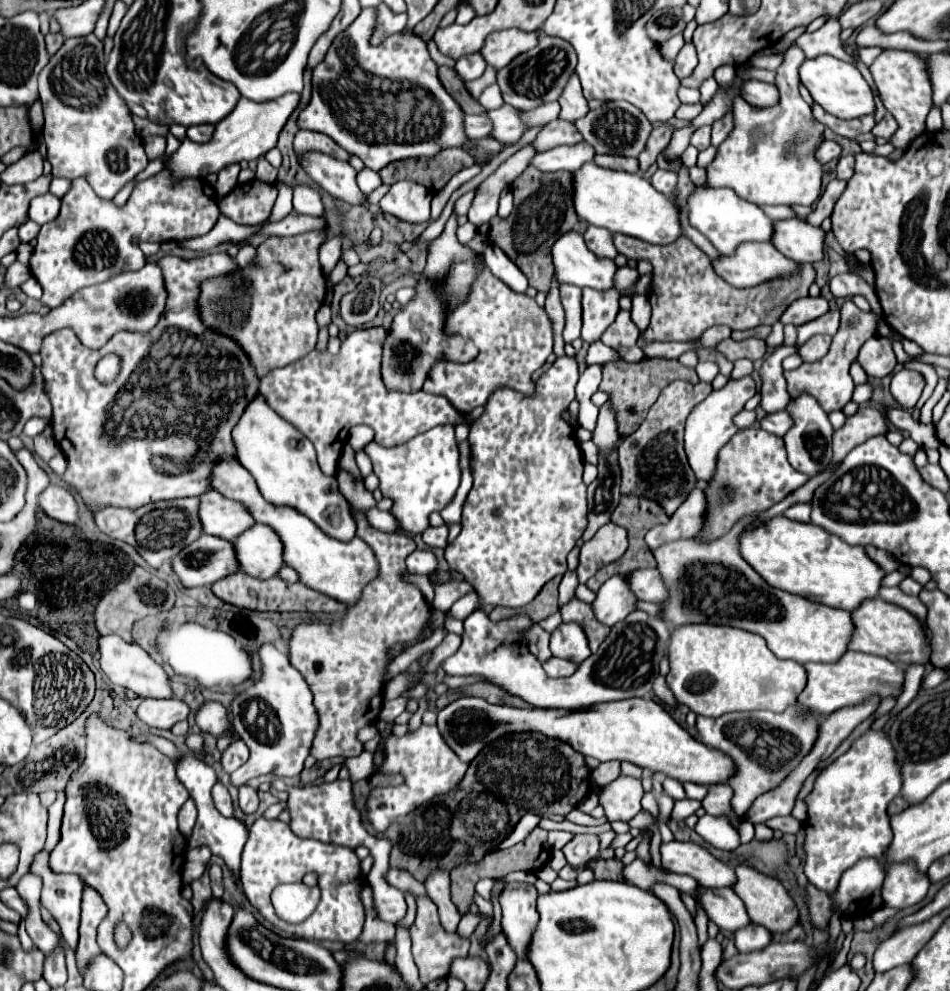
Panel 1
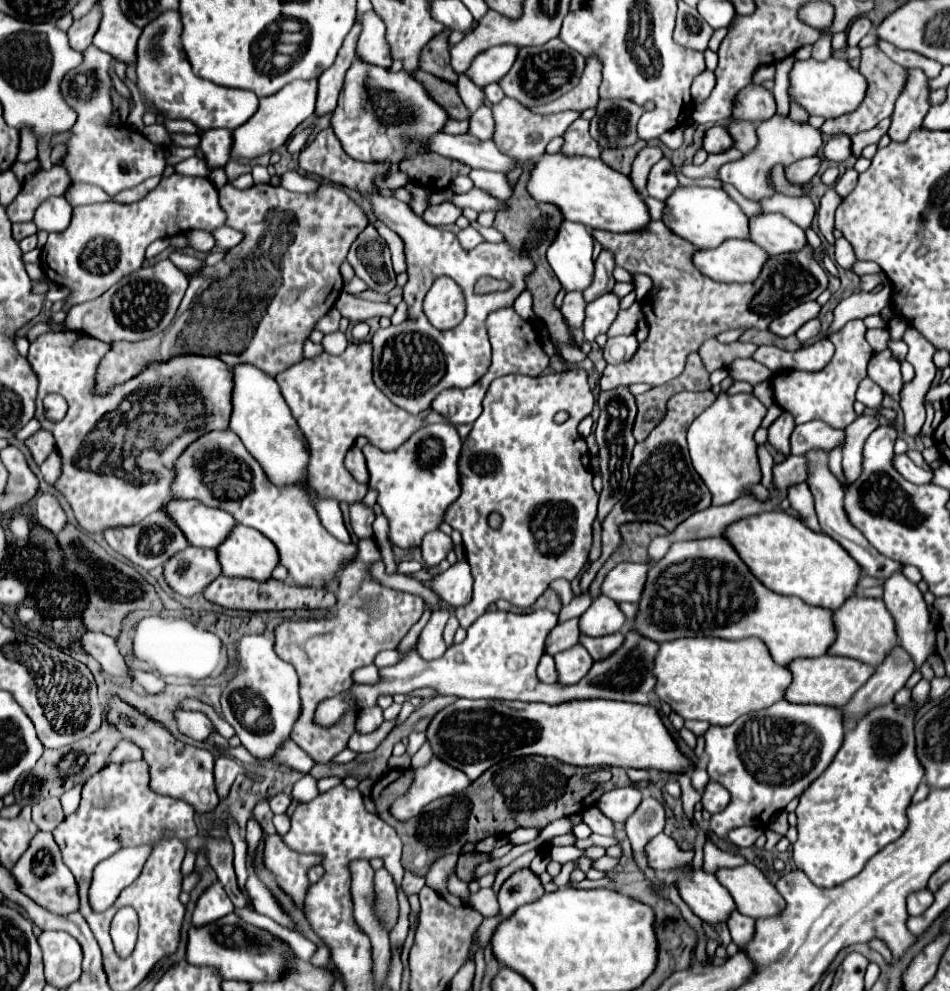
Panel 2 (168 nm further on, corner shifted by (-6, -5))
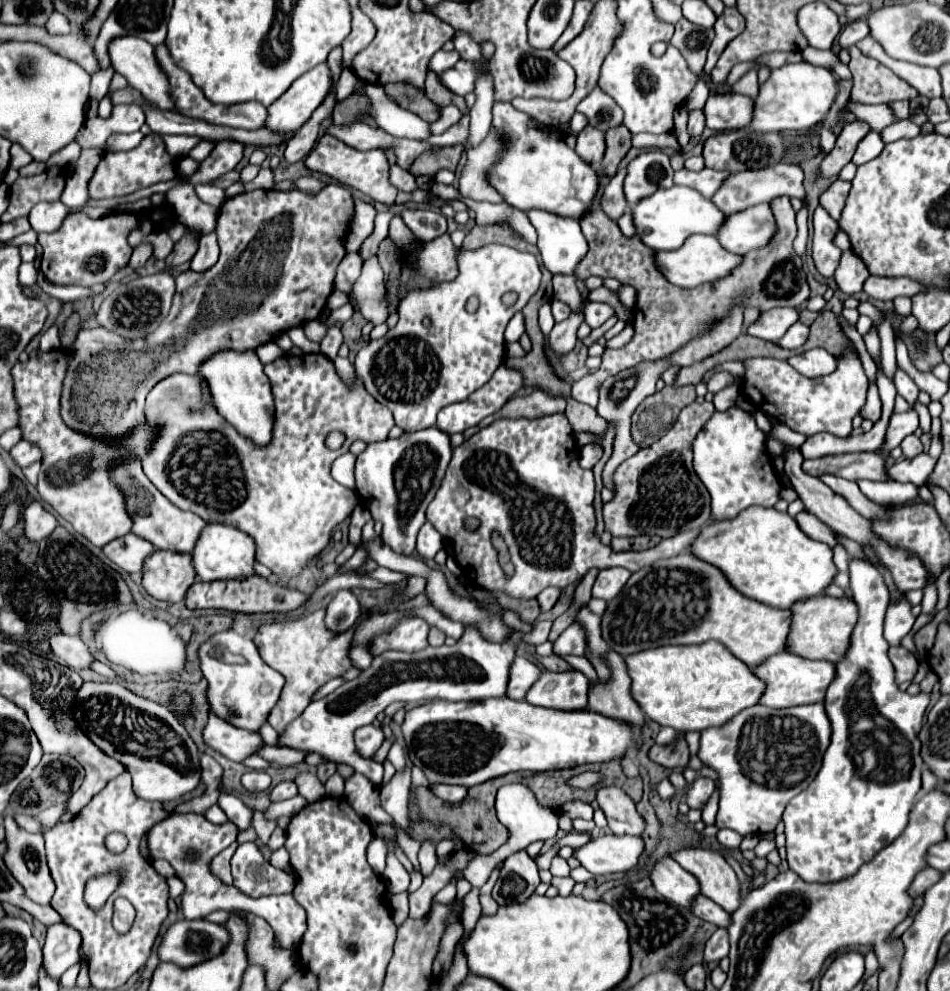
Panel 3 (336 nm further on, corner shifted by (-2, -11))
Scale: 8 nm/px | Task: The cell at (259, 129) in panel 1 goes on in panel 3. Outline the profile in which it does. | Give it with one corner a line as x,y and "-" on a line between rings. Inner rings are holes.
327,62
315,66
277,100
269,106
269,122
267,128
289,132
299,130
311,114
321,106
325,96
333,88
333,76

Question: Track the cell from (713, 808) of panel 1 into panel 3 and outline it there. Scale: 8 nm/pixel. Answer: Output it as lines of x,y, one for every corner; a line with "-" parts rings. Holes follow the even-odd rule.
699,776
691,786
687,786
685,802
689,804
689,808
703,808
709,796
713,794
713,790
715,790
715,782
711,778

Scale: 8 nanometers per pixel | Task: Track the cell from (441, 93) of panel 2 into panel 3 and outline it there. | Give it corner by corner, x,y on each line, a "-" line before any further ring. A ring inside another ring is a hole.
389,84
389,86
383,86
383,88
385,88
385,94
393,102
397,102
401,108
417,114
425,122
437,120
439,108
425,96
425,92
421,92
413,86
405,86
405,84

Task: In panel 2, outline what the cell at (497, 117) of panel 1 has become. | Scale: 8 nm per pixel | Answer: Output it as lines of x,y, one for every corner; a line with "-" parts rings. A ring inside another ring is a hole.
481,106
471,118
469,118
469,134
477,136
479,140
491,140
495,134
495,120
491,114
491,108

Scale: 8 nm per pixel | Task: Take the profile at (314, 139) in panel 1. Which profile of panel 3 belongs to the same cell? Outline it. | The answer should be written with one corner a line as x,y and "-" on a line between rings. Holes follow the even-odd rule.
323,134
323,136
319,136
315,148
305,158
305,166
309,170
323,172
323,174
335,178
345,186
361,190
363,194
371,196
377,202
383,202
383,204
389,204
389,206
395,202
397,188
391,186
391,182
389,182
389,162
387,162
387,158
385,158
381,148
357,150
353,146
347,146
347,144
339,142
337,138
329,136
329,134

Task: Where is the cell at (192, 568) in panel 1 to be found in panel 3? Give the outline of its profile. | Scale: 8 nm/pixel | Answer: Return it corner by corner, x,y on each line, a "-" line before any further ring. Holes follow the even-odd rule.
155,550
145,558
141,586
155,600
181,602
187,588
195,582
189,554
173,550

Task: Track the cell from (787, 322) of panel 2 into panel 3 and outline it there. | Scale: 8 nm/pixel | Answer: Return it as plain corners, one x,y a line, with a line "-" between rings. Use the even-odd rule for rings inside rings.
773,308
763,312
753,324
749,324
747,334
769,342
779,342
779,338
787,332
787,328
797,320
799,314
795,308

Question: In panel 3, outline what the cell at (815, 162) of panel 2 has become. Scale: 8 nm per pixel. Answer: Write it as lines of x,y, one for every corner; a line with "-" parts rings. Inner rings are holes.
775,164
771,168
763,168
763,170
745,170
745,172
737,172
725,178
725,182
721,184
721,188
713,194
711,202
723,212
723,214
733,214
737,210
743,210
747,206
753,204
761,204
761,202
771,202
773,198
785,194
791,198
805,198
805,188
803,188
803,170
797,164

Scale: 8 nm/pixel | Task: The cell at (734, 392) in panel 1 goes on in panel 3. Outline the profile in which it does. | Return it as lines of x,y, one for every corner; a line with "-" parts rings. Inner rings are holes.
737,406
729,408
727,412
715,412
713,418
697,434
693,442
693,468
711,494
711,508
717,520
735,518
741,510
755,506
755,504
775,506
779,502
779,492
783,486
779,482
779,476
775,478
771,454
767,452
767,446
765,446
765,434
757,428
755,418

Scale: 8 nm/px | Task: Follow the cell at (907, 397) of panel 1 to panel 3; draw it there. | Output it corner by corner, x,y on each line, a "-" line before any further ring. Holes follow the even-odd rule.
911,434
909,438
905,438
901,442
901,448
903,448
903,456
905,458
915,458
917,454
923,452
923,444
921,444
921,440
915,434

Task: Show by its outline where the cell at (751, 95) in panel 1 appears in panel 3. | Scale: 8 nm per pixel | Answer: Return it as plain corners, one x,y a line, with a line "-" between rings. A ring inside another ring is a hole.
739,94
709,96
703,108
707,128
717,132
745,128
749,124
751,112
753,112
753,100

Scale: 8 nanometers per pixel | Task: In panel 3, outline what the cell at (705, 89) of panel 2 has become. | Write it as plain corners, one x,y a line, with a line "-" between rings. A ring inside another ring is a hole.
695,110
689,114
689,122
687,122
687,130
689,130
689,136
695,138
695,136
701,136
705,128
705,116
701,110

